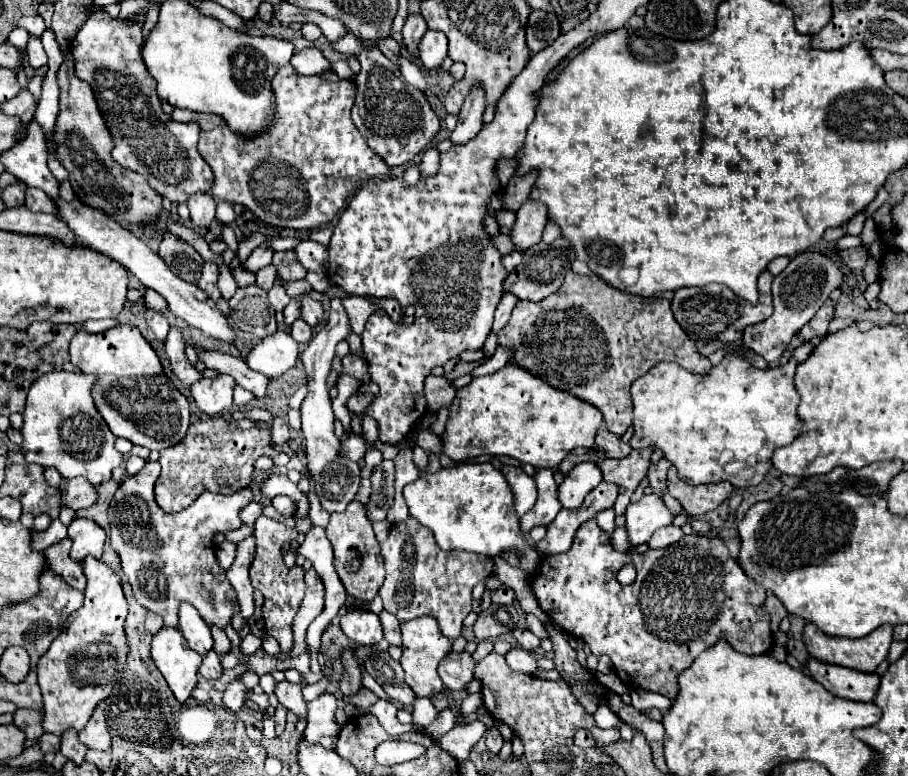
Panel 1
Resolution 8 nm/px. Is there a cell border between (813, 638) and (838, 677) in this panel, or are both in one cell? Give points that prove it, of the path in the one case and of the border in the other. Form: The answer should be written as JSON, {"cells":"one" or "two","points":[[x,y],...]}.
{"cells":"two","points":[[811,657],[820,660],[820,662],[826,662],[826,664],[846,667],[855,671],[875,672]]}

